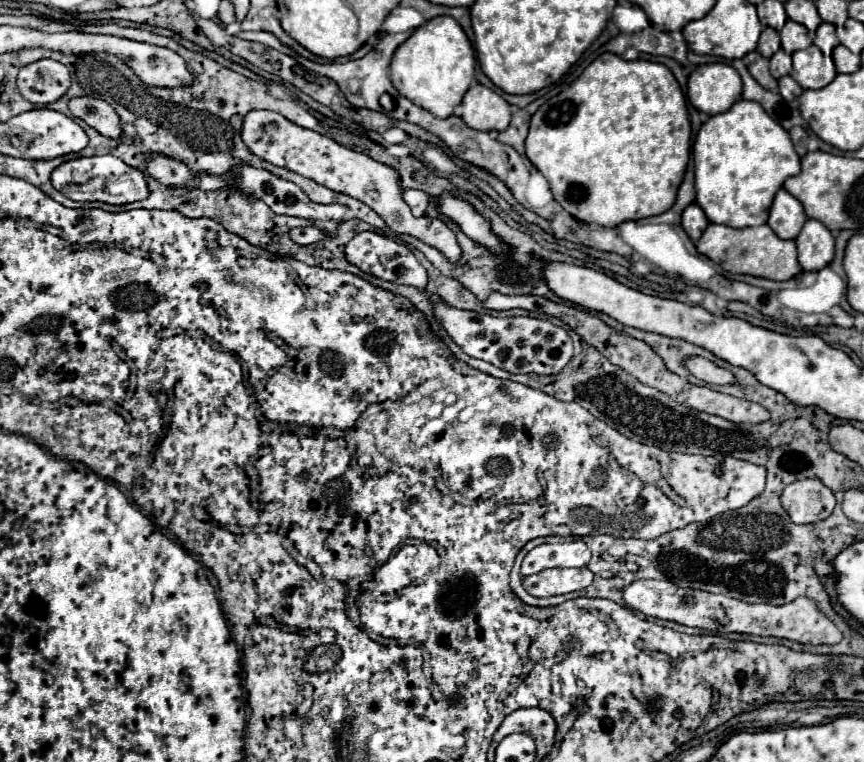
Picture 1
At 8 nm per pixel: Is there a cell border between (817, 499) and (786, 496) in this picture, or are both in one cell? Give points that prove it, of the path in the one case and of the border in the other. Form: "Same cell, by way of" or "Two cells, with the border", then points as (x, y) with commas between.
Same cell, by way of (802, 497)

